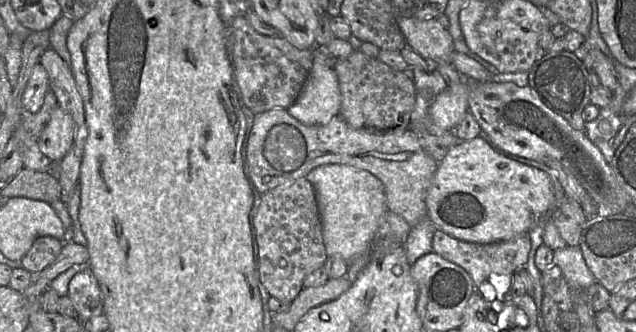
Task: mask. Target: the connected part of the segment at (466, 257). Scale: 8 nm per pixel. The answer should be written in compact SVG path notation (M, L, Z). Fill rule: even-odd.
M435 229L432 240L433 252L442 258L462 267L473 280L475 291L482 290L482 298L494 301L496 297L495 289L488 282L490 274L498 274L500 277L510 278L511 286L515 272L525 267L531 249L529 232L520 234L508 241L493 244L476 244L458 240L447 233Z

